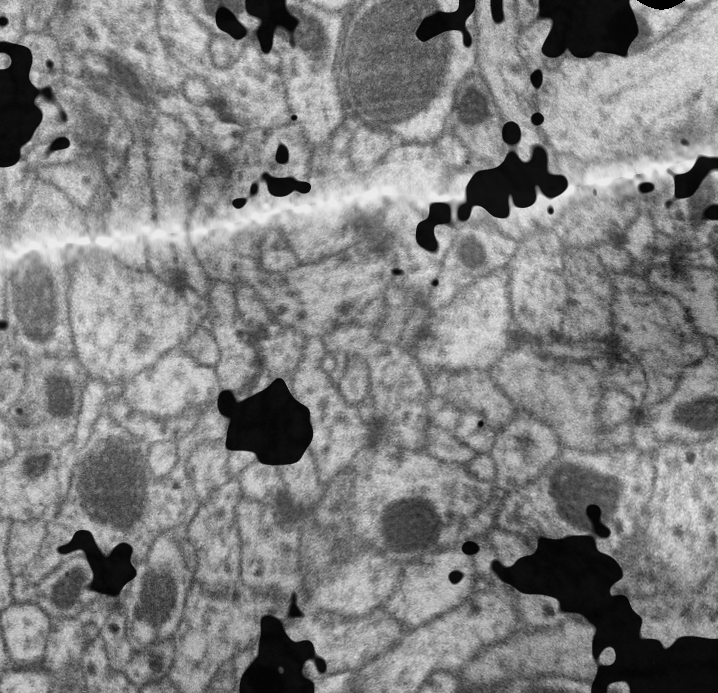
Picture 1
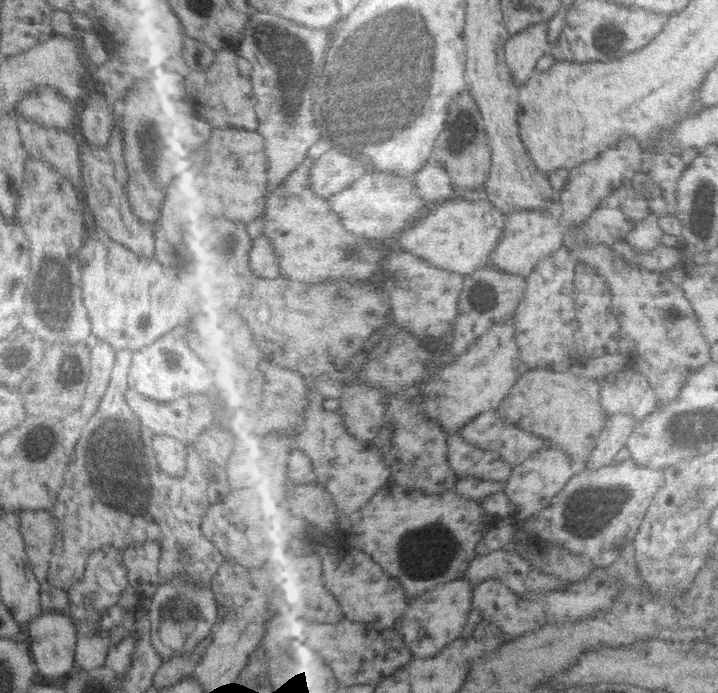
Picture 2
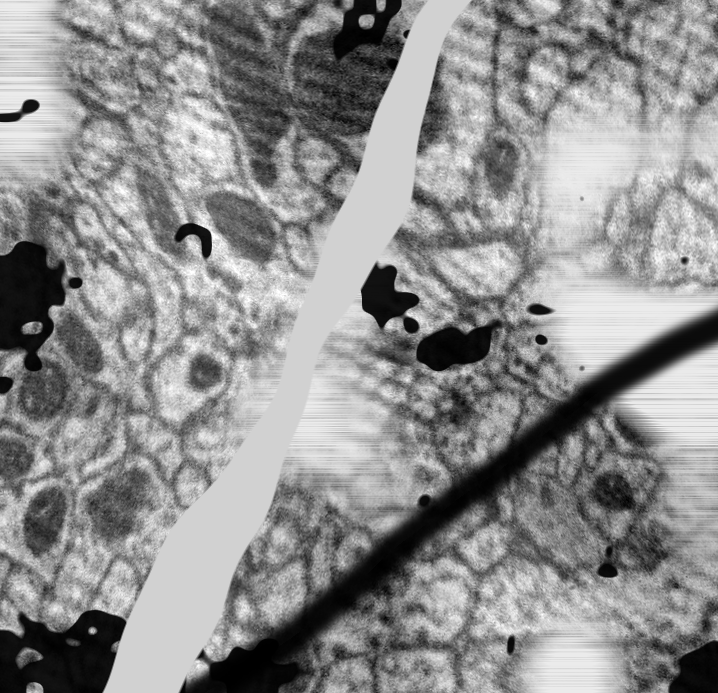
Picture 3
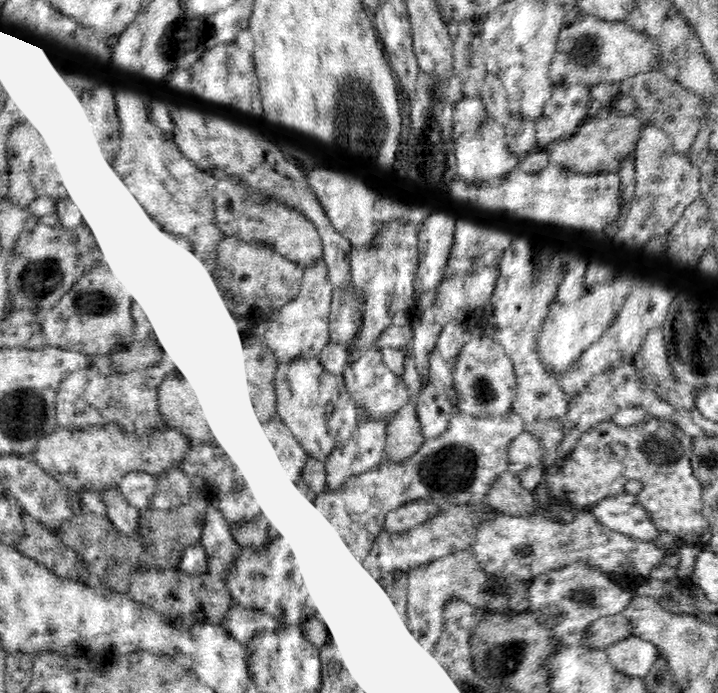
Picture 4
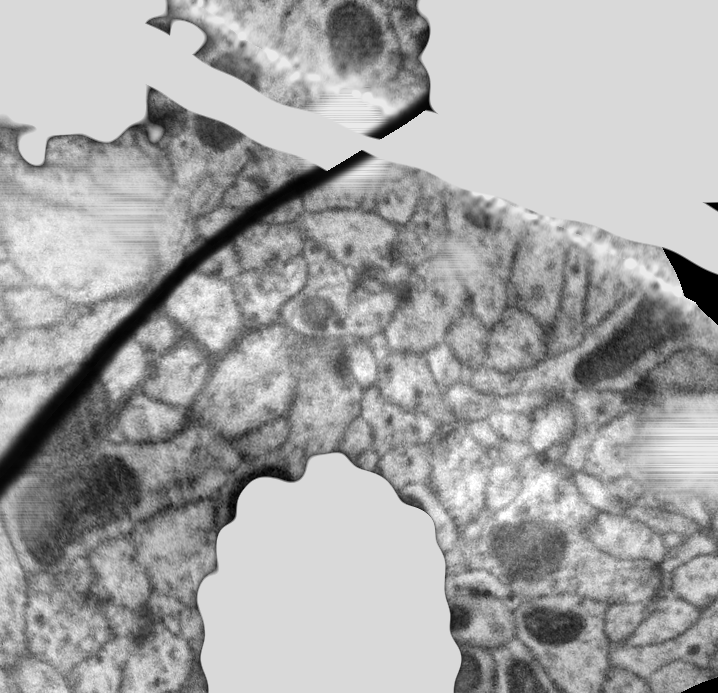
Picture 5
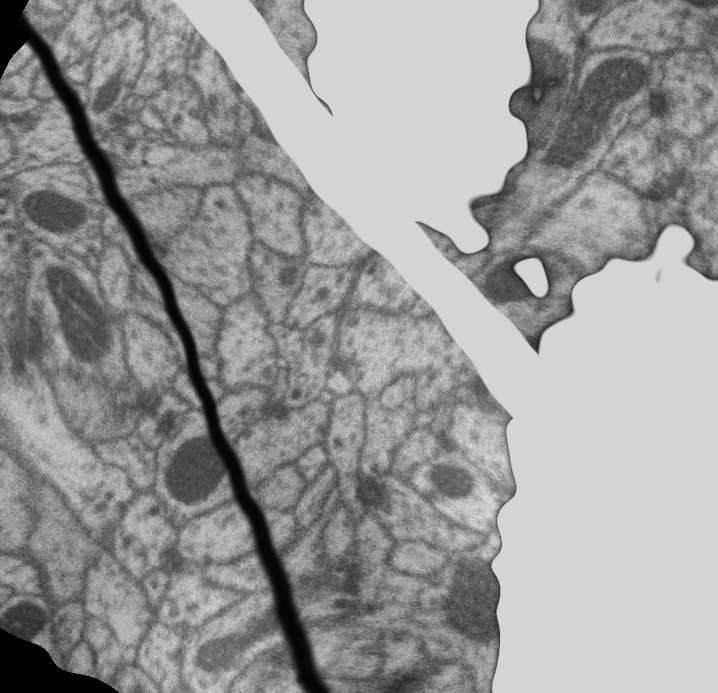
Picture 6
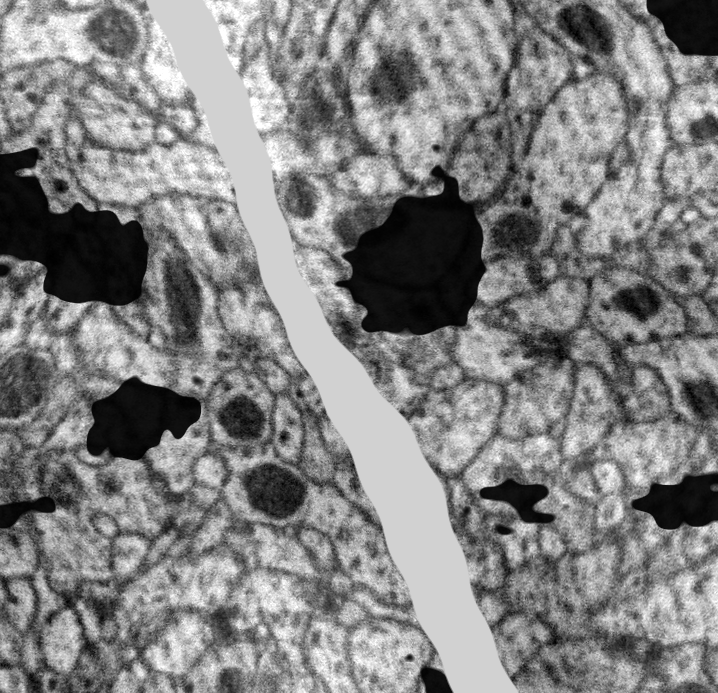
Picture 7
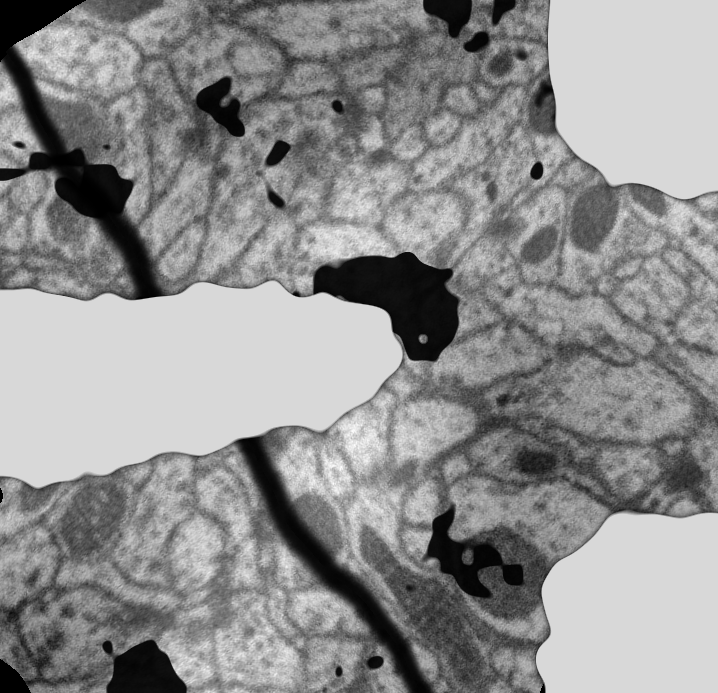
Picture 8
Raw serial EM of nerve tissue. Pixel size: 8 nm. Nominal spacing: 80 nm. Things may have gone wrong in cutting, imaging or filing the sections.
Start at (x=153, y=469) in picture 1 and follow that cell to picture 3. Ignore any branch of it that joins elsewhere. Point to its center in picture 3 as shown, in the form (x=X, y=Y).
(x=190, y=486)

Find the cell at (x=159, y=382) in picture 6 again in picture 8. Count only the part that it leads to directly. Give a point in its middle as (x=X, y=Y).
(x=440, y=127)

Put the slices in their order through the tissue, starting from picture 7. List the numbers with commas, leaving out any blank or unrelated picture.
7, 4, 8, 3, 5, 6, 2, 1

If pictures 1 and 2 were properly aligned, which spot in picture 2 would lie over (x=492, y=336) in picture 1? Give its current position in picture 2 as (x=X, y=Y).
(x=505, y=373)

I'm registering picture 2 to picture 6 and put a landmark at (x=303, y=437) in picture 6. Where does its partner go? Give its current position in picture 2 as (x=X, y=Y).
(x=327, y=455)

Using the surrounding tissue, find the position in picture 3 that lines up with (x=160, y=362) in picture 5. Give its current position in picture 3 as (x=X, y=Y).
(x=436, y=208)

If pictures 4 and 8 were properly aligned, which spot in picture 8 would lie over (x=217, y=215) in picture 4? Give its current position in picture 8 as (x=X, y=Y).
(x=522, y=321)

